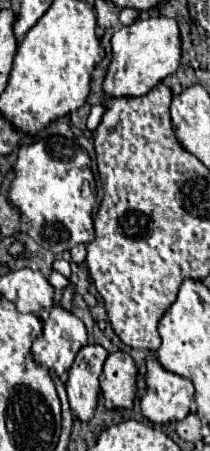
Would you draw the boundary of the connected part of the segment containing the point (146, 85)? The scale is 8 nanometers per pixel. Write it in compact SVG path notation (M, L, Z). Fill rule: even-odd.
M136 18L134 24L122 26L112 34L112 60L104 78L104 92L108 96L142 96L174 74L180 66L180 30L174 18Z

